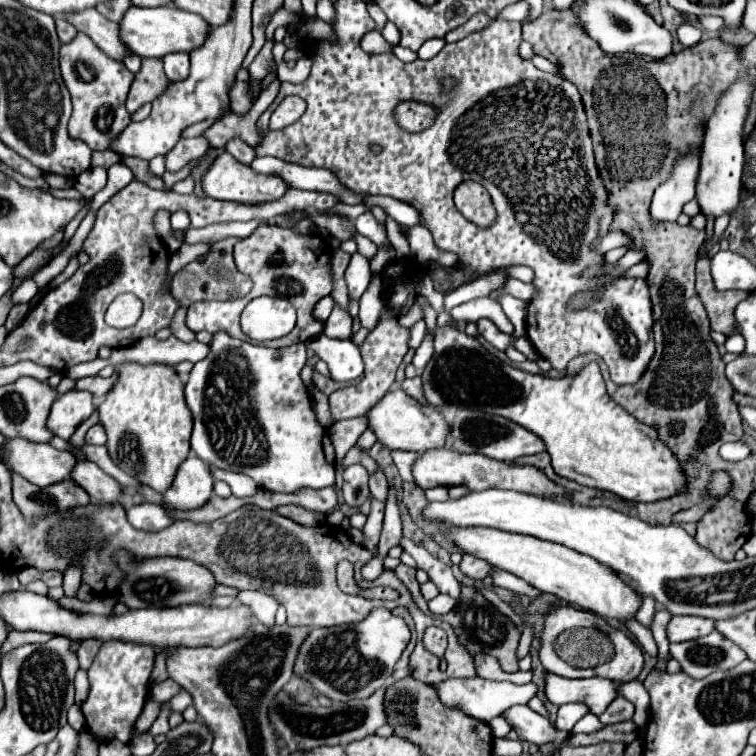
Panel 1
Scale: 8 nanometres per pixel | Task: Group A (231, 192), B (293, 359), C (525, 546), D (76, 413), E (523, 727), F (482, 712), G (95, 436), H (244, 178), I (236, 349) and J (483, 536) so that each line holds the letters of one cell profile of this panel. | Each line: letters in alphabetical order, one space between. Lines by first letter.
A H
B I
C J
D
E
F
G

